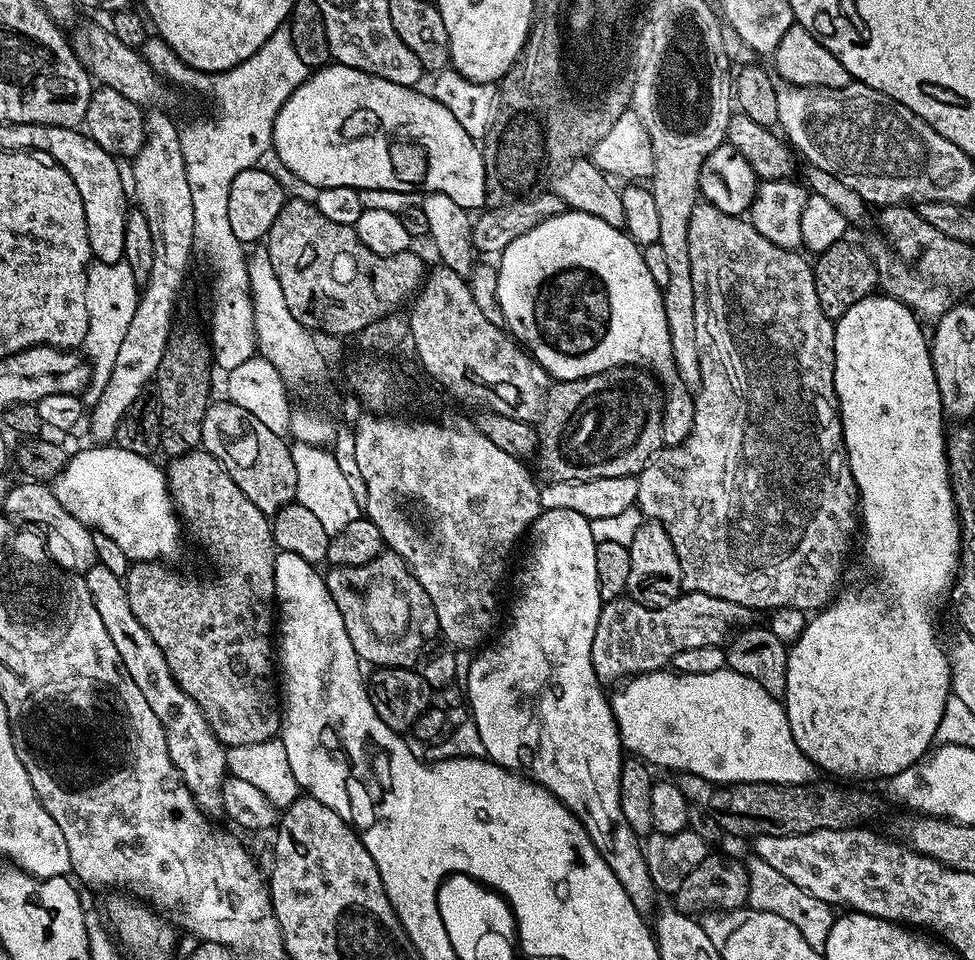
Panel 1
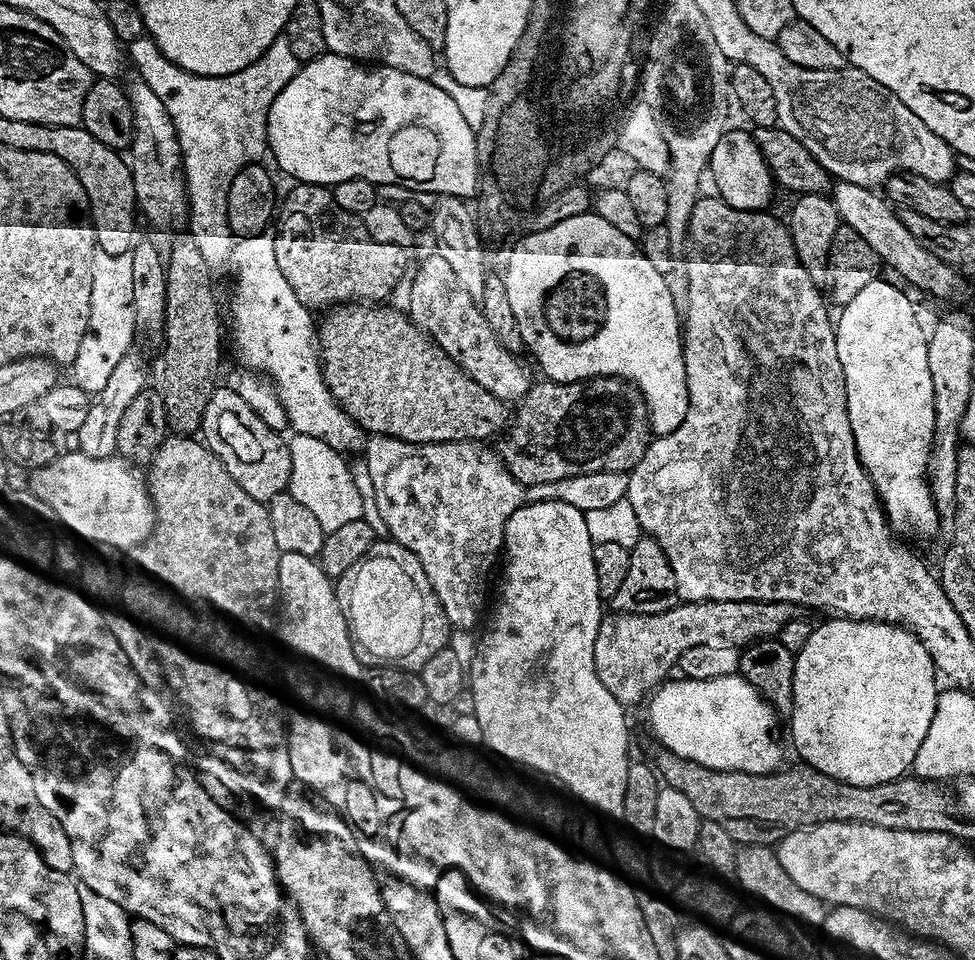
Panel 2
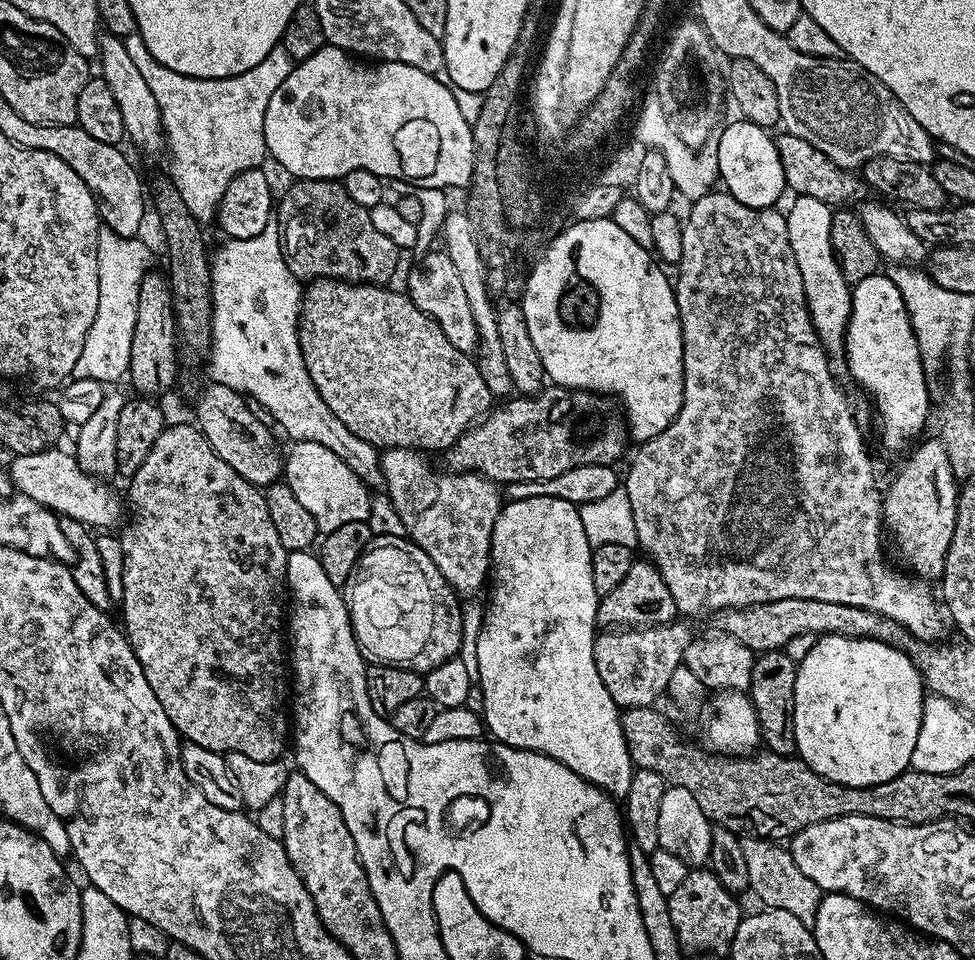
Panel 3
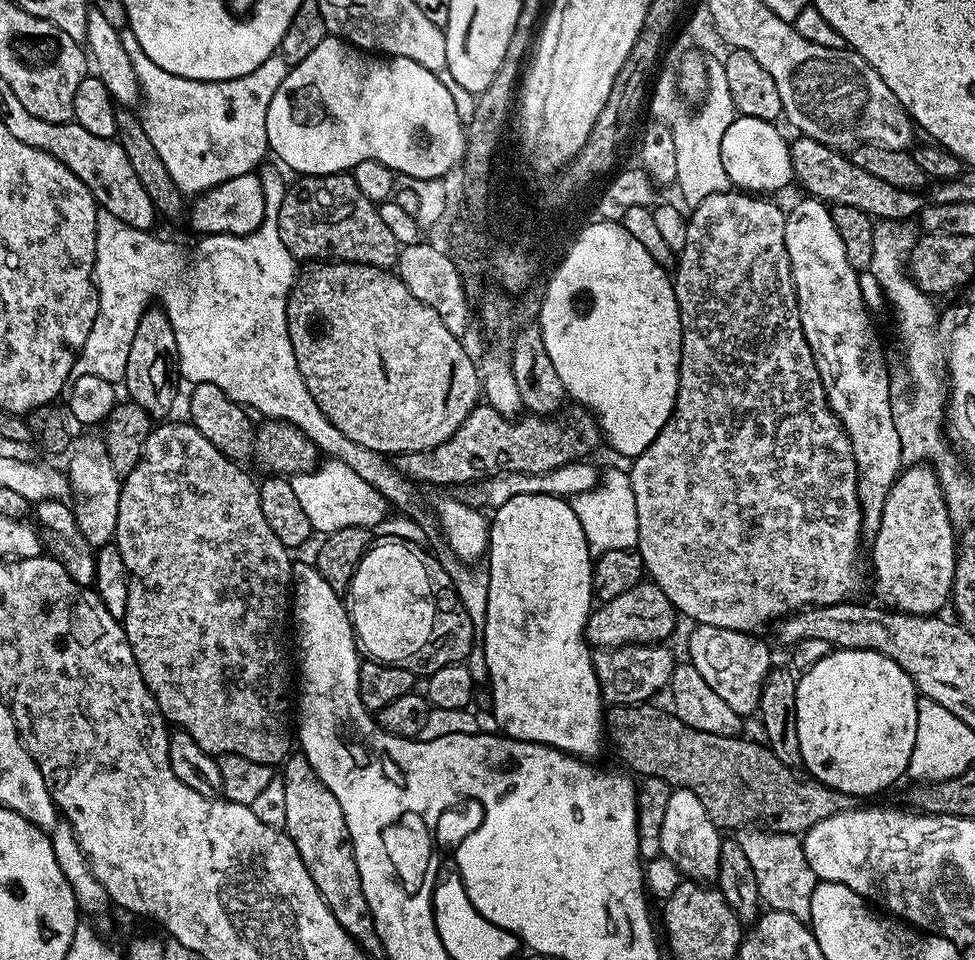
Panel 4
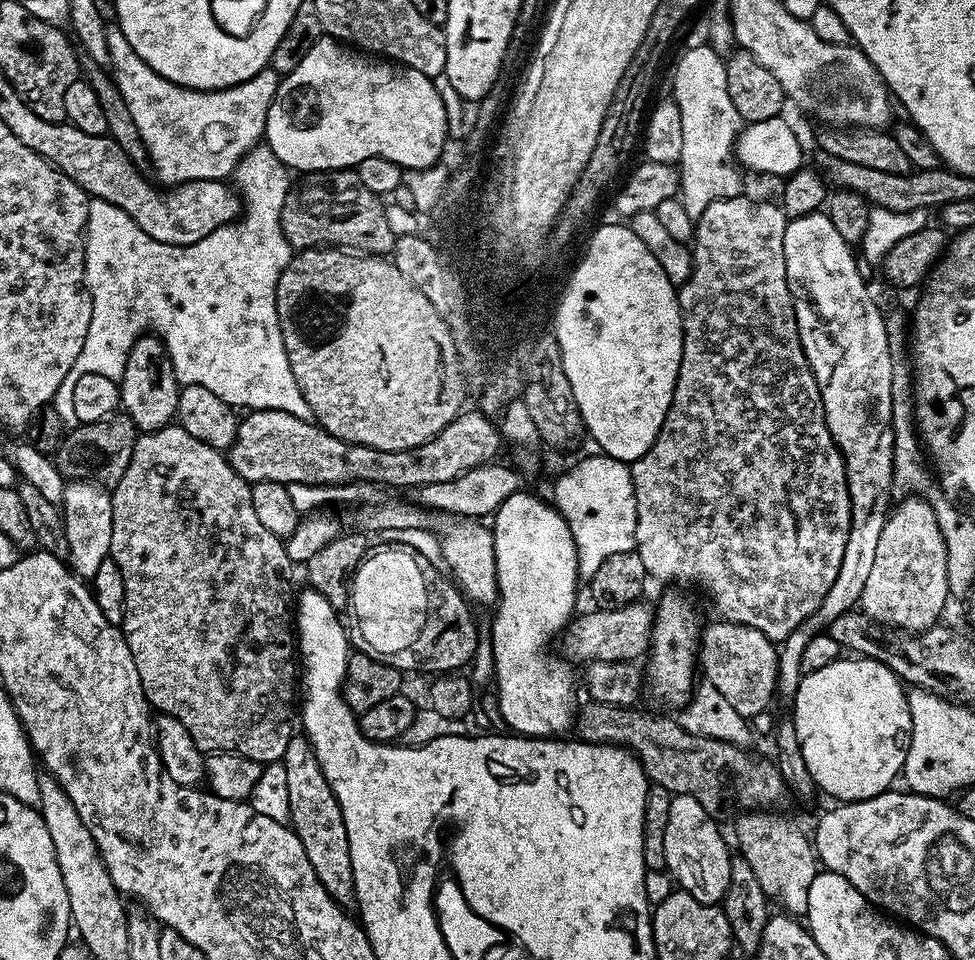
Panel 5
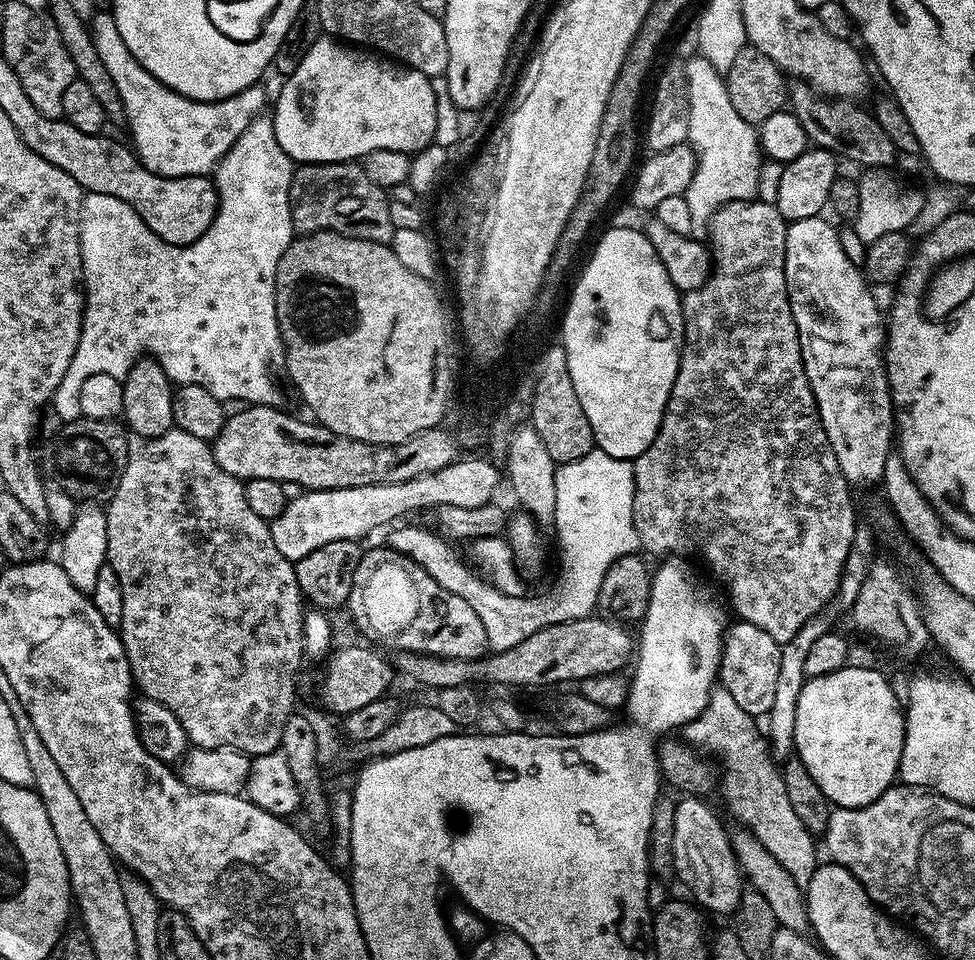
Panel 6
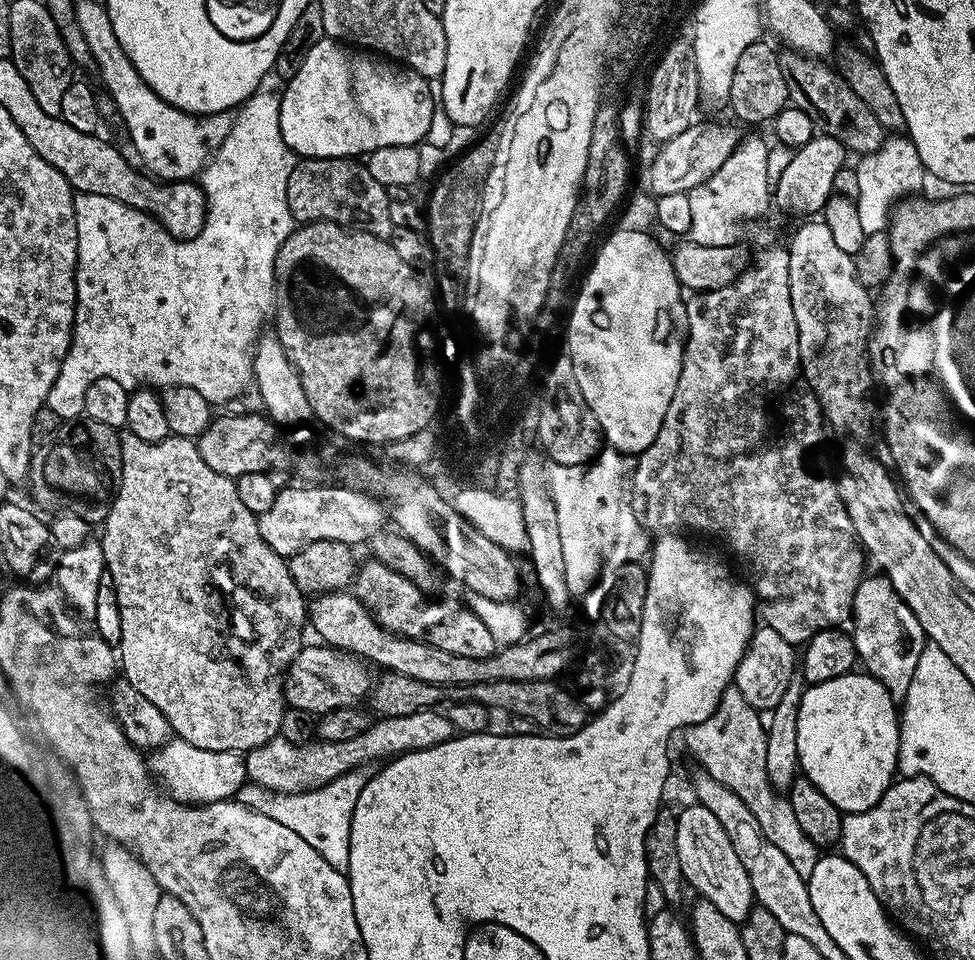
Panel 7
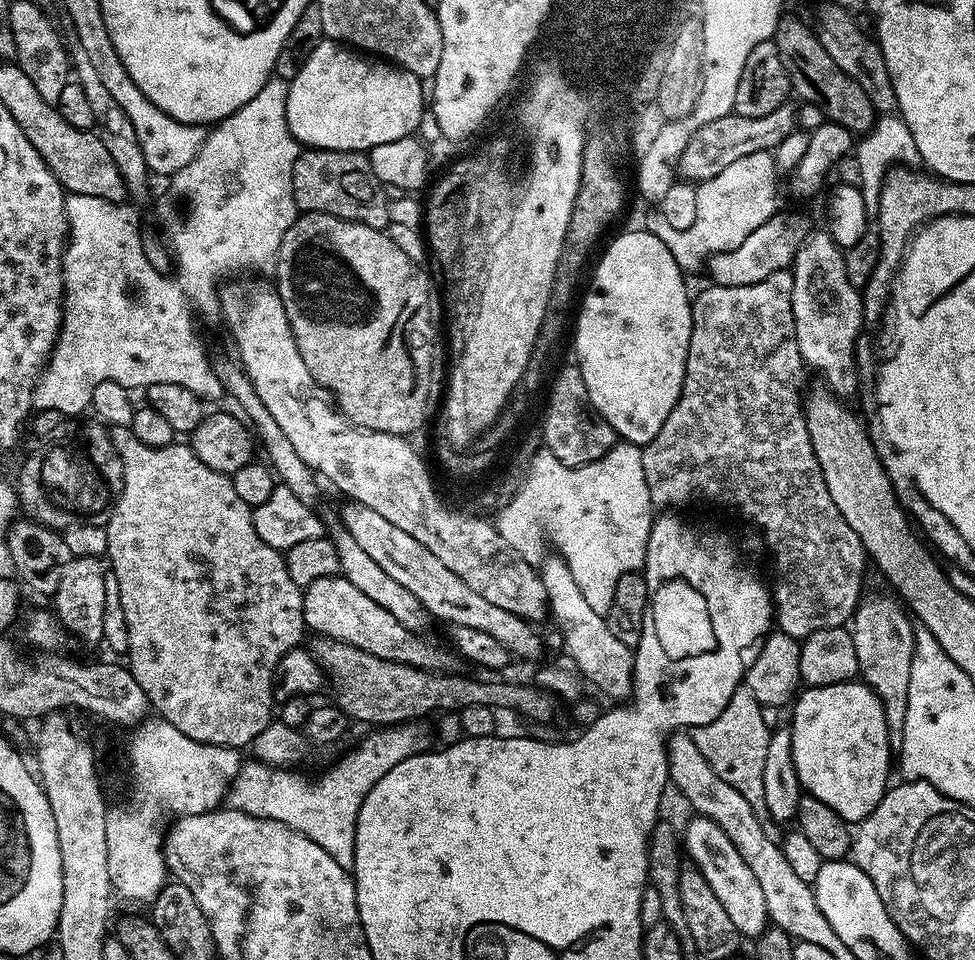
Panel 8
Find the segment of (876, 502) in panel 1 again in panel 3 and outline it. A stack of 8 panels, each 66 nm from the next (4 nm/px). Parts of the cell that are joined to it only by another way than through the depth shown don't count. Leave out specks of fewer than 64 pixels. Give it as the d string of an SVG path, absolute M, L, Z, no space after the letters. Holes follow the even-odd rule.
M875 274L854 284L852 288L852 313L848 319L848 332L844 335L844 351L848 368L852 376L872 395L876 403L876 412L880 415L880 432L884 435L884 444L890 451L896 452L911 436L916 436L928 420L928 382L920 351L908 311L898 286L887 274ZM821 636L816 641L814 650L806 654L796 665L796 681L794 682L794 738L796 739L796 751L799 759L806 761L810 770L822 774L835 784L842 786L878 786L882 782L890 782L898 778L902 773L909 771L914 746L918 742L918 730L922 726L924 714L924 702L926 699L926 685L920 676L916 664L902 648L895 648L886 642L867 640L866 638L850 638L849 636Z

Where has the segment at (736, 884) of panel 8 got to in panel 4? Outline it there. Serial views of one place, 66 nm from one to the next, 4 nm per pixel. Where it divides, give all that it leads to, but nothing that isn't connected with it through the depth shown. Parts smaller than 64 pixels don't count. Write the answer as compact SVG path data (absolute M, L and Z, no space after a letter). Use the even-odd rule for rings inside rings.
M673 788L666 815L660 827L660 851L673 863L681 877L697 882L712 882L719 874L719 846L721 829L706 814L706 806L698 802L698 794L685 788Z

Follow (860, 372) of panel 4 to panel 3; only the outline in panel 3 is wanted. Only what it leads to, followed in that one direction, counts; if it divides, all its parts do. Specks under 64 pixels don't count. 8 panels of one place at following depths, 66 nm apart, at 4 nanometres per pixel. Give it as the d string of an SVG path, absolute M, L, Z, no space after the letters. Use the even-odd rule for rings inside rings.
M796 196L793 204L786 208L788 233L790 234L790 250L794 250L794 262L798 262L798 270L802 274L802 286L808 303L808 313L812 319L814 330L818 334L821 346L829 357L843 357L844 335L848 332L848 319L852 313L852 288L843 276L837 254L831 246L831 218L833 209L826 202L818 202L818 198Z

